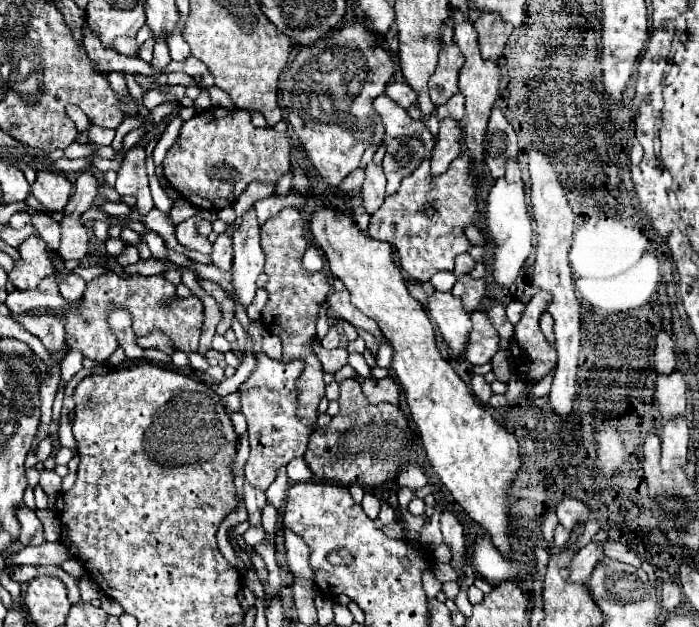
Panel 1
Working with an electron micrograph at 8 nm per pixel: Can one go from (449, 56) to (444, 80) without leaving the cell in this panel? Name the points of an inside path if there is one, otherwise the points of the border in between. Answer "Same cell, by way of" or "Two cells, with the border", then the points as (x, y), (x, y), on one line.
Same cell, by way of (448, 74)

